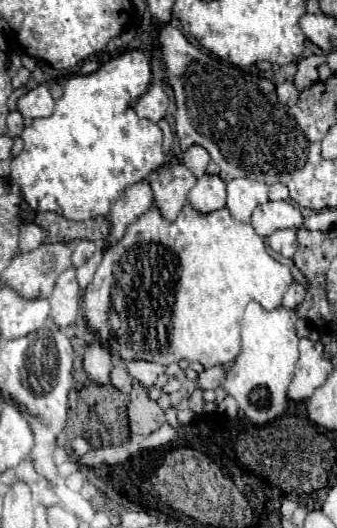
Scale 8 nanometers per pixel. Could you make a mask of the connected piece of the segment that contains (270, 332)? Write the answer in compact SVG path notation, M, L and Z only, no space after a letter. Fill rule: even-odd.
M251 302L245 310L245 318L241 318L241 352L227 370L223 388L237 400L249 424L265 424L279 418L285 412L287 386L293 378L295 362L299 358L297 350L299 338L295 334L295 322L297 322L295 310L285 310L283 306L275 310L263 310L257 302ZM261 386L269 390L269 396L265 402L253 404L249 396L255 388Z

